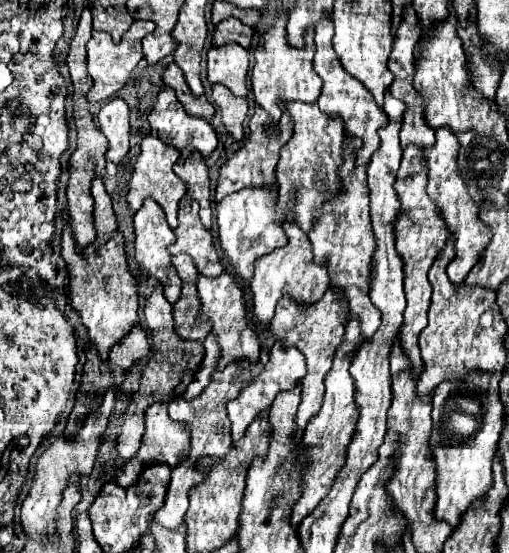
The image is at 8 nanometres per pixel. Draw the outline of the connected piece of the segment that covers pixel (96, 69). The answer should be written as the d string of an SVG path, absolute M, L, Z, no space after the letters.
M136 20L130 26L130 30L124 32L120 44L114 44L110 34L106 34L106 32L96 32L96 30L92 32L92 38L86 44L86 48L88 48L88 72L90 72L92 80L94 80L94 86L86 96L88 102L102 102L102 100L112 98L132 78L132 70L144 58L144 54L142 54L142 38L152 30L154 30L154 22Z

